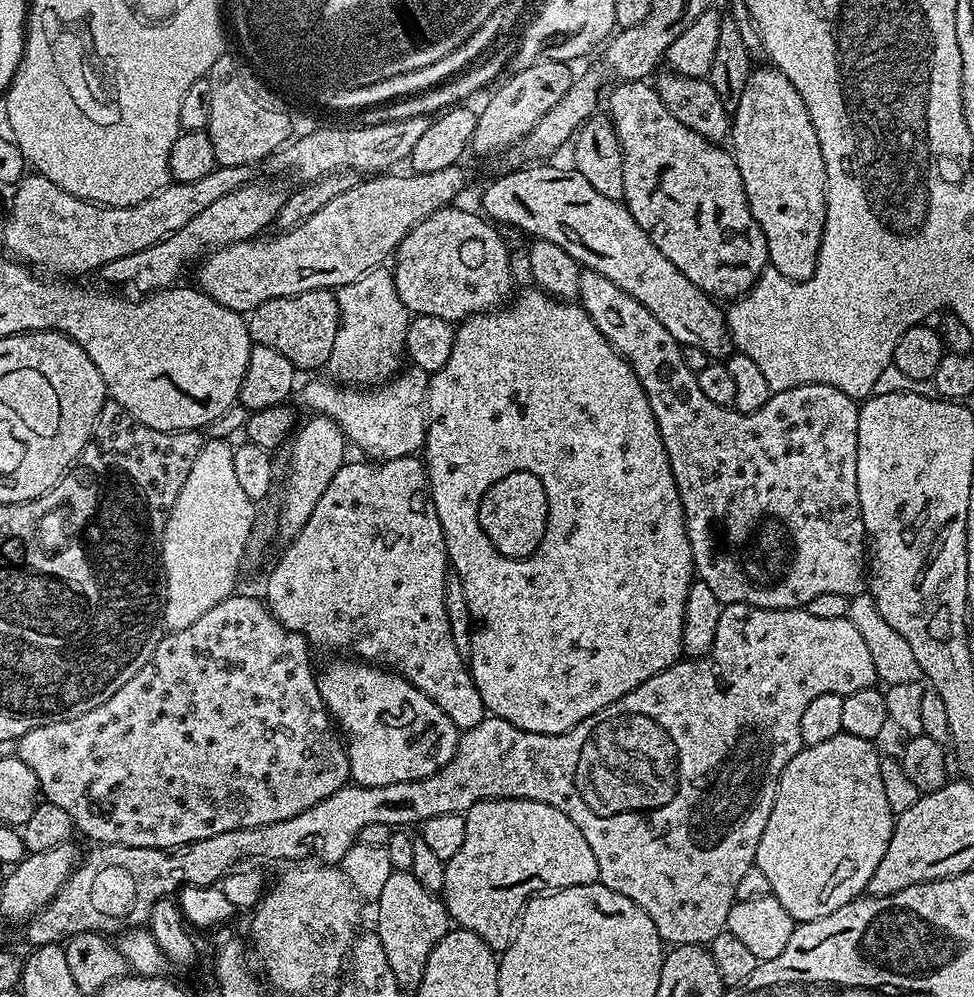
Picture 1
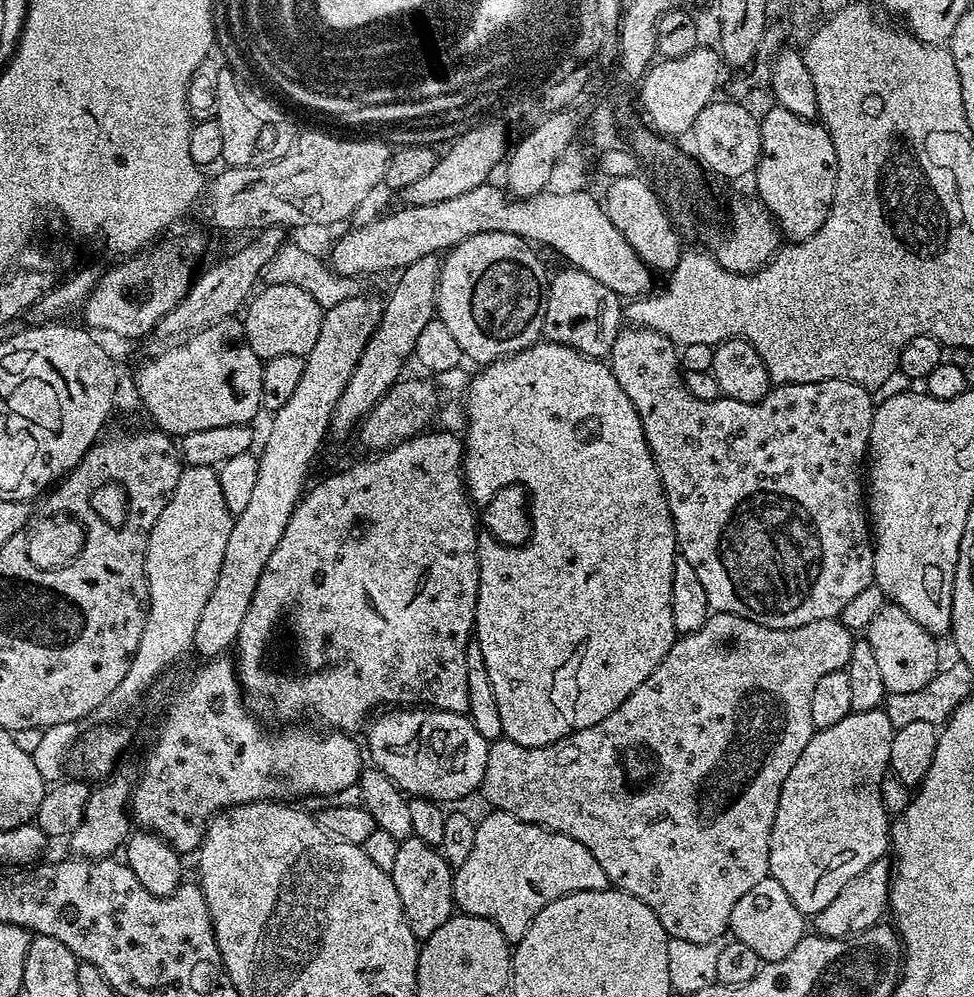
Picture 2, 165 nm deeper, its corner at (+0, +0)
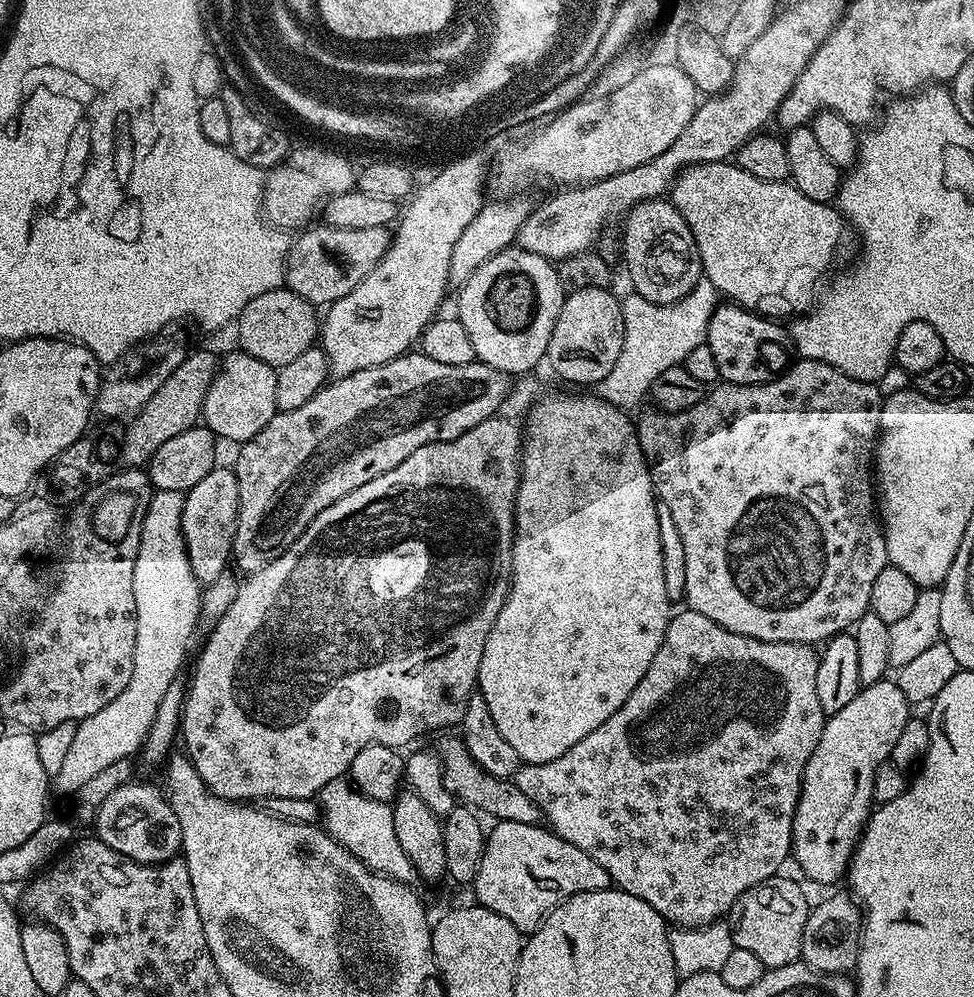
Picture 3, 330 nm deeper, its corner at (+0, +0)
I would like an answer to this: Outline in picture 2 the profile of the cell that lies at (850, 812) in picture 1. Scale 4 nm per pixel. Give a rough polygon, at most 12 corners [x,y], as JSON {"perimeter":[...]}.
{"perimeter":[[883,707],[813,731],[771,879],[812,918],[889,851]]}

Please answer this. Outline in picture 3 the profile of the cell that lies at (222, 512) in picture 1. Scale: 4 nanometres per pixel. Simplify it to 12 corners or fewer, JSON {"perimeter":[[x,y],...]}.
{"perimeter":[[153,491],[126,690],[79,721],[54,788],[135,757],[181,675],[202,585],[184,493]]}

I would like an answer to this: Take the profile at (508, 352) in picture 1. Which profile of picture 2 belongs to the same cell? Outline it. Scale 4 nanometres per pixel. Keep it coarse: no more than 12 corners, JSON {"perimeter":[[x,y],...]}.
{"perimeter":[[553,340],[468,388],[503,739],[594,726],[677,640],[638,410]]}

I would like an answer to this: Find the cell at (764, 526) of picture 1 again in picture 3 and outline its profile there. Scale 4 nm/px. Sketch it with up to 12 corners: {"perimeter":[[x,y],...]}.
{"perimeter":[[800,358],[636,433],[687,607],[820,646],[889,567],[875,383]]}

